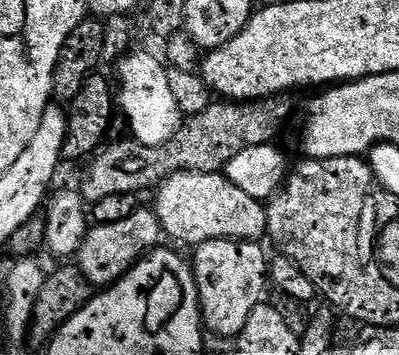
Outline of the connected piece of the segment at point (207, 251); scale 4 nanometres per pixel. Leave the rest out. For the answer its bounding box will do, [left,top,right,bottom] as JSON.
[190,240,270,338]

